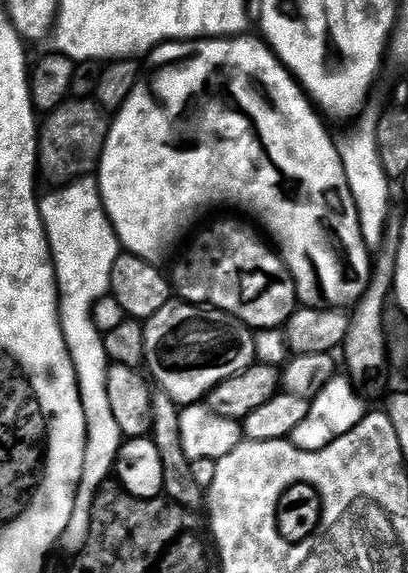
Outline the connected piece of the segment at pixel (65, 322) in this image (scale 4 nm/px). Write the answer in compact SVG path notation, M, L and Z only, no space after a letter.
M82 179L66 185L60 191L53 191L50 197L42 196L41 221L45 225L45 234L49 240L49 249L53 253L53 266L57 272L57 296L61 302L61 330L63 339L69 348L71 363L75 363L75 375L79 383L79 395L83 403L83 415L87 419L87 447L83 459L83 475L77 488L75 507L71 511L71 523L67 523L67 531L63 531L59 542L59 549L70 555L76 555L87 543L91 529L91 517L93 513L93 498L106 484L105 479L114 472L117 463L117 452L123 444L123 436L119 424L115 421L114 412L111 411L111 402L108 398L108 375L111 362L105 350L104 336L98 331L93 322L93 304L100 297L109 293L111 283L111 267L115 259L121 256L123 246L117 233L113 229L111 219L105 210L105 204L101 198L101 187L96 180Z

